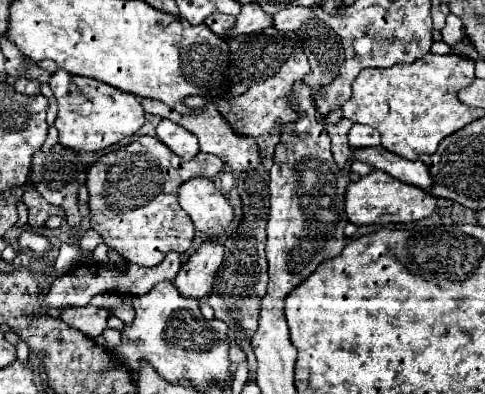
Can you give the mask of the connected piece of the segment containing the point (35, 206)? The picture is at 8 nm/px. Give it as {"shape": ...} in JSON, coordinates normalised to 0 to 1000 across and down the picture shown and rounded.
{"shape":[[[72,477],[52,482],[47,513],[60,528],[60,569],[64,574],[93,574],[93,563],[105,548],[134,548],[130,528],[97,518],[97,508],[89,508],[89,497],[80,497],[80,487],[72,487]]]}

